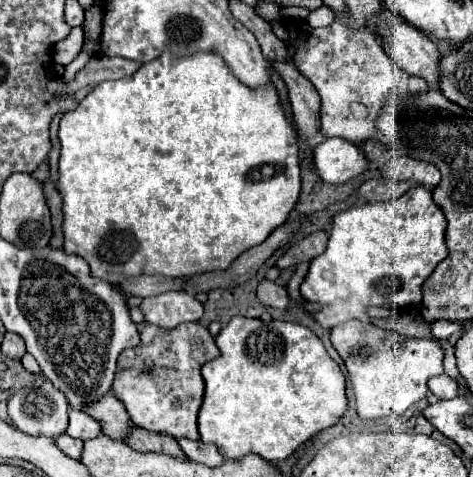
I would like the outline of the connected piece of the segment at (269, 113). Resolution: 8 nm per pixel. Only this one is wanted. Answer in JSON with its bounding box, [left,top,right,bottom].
[59,51,301,285]

